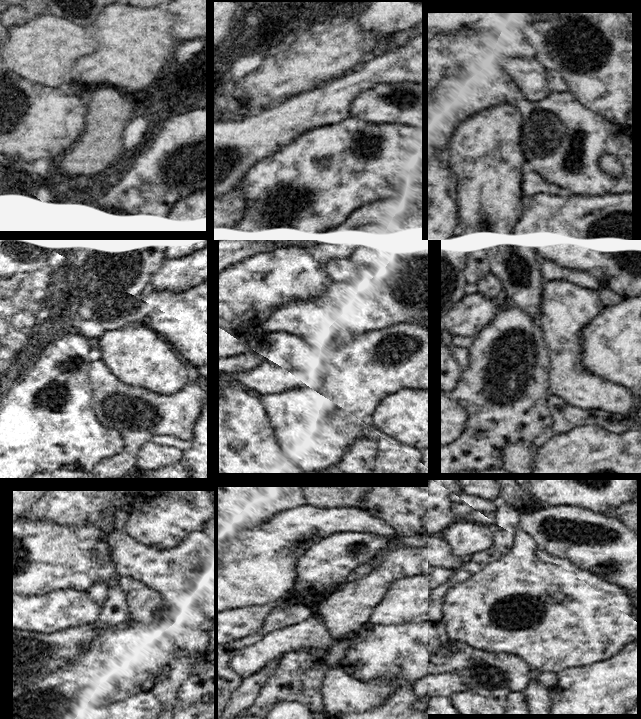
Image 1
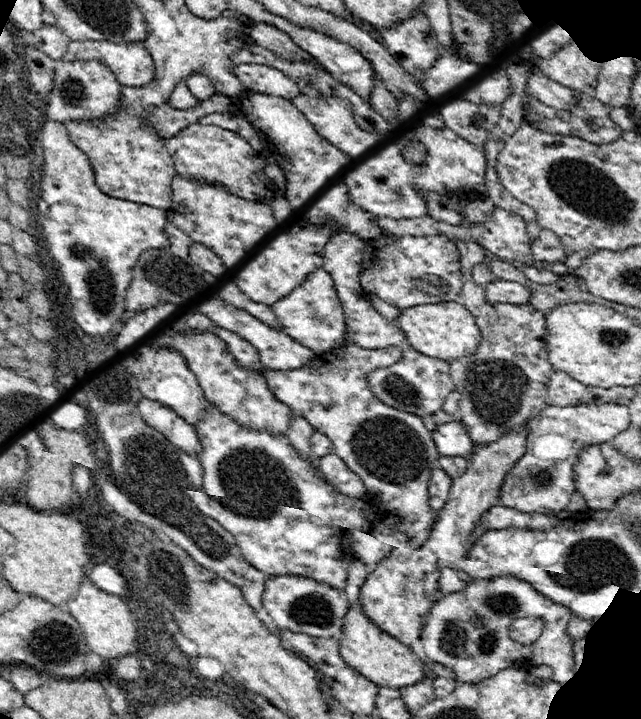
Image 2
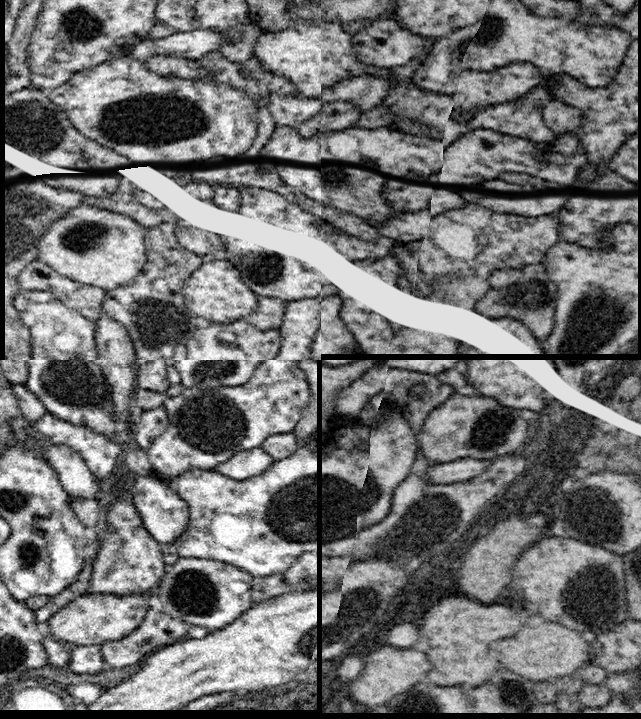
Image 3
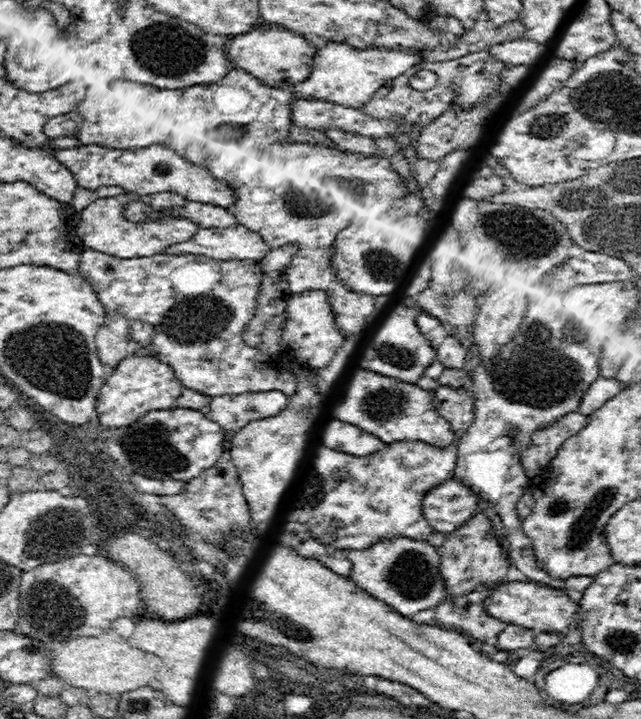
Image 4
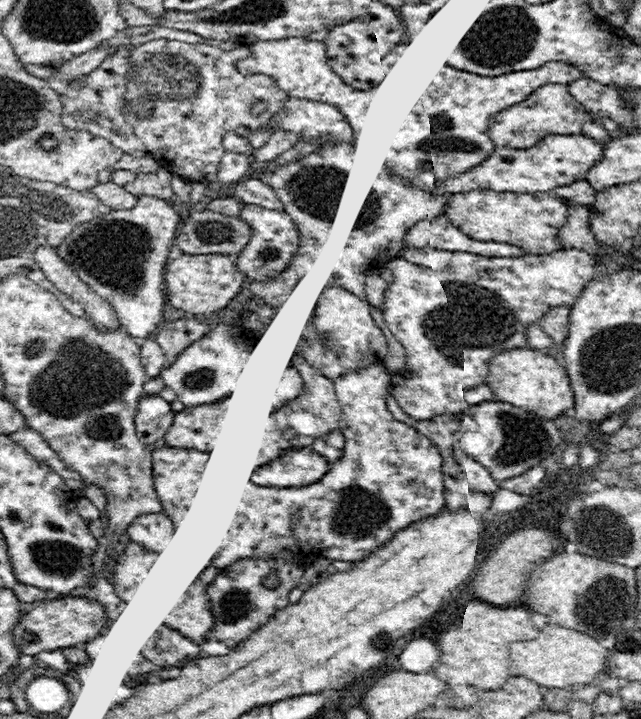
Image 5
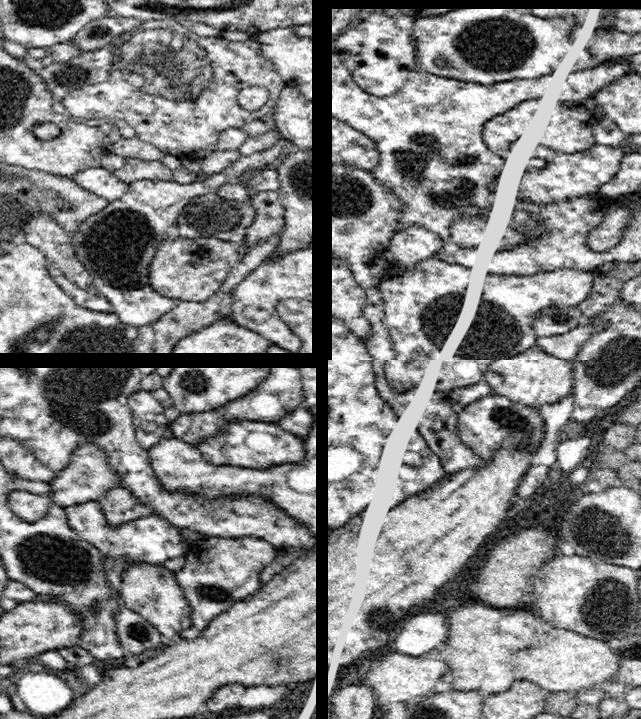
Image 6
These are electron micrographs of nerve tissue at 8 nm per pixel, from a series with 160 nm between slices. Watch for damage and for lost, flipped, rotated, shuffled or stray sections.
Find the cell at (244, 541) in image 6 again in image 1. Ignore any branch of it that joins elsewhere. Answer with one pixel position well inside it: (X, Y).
(402, 102)

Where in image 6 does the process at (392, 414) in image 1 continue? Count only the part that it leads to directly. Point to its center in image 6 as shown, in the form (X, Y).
(192, 270)

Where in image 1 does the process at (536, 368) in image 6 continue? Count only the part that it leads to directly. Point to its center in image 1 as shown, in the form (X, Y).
(135, 355)

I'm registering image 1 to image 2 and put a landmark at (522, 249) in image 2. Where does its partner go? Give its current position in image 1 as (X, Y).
(479, 535)

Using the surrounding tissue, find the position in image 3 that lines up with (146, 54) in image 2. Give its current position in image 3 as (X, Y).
(626, 151)

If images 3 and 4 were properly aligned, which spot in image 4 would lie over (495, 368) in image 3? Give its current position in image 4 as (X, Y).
(150, 388)

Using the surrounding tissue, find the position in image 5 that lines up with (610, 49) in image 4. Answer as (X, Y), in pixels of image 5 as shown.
(12, 57)

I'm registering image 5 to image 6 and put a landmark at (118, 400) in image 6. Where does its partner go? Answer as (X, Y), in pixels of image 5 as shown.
(123, 400)

